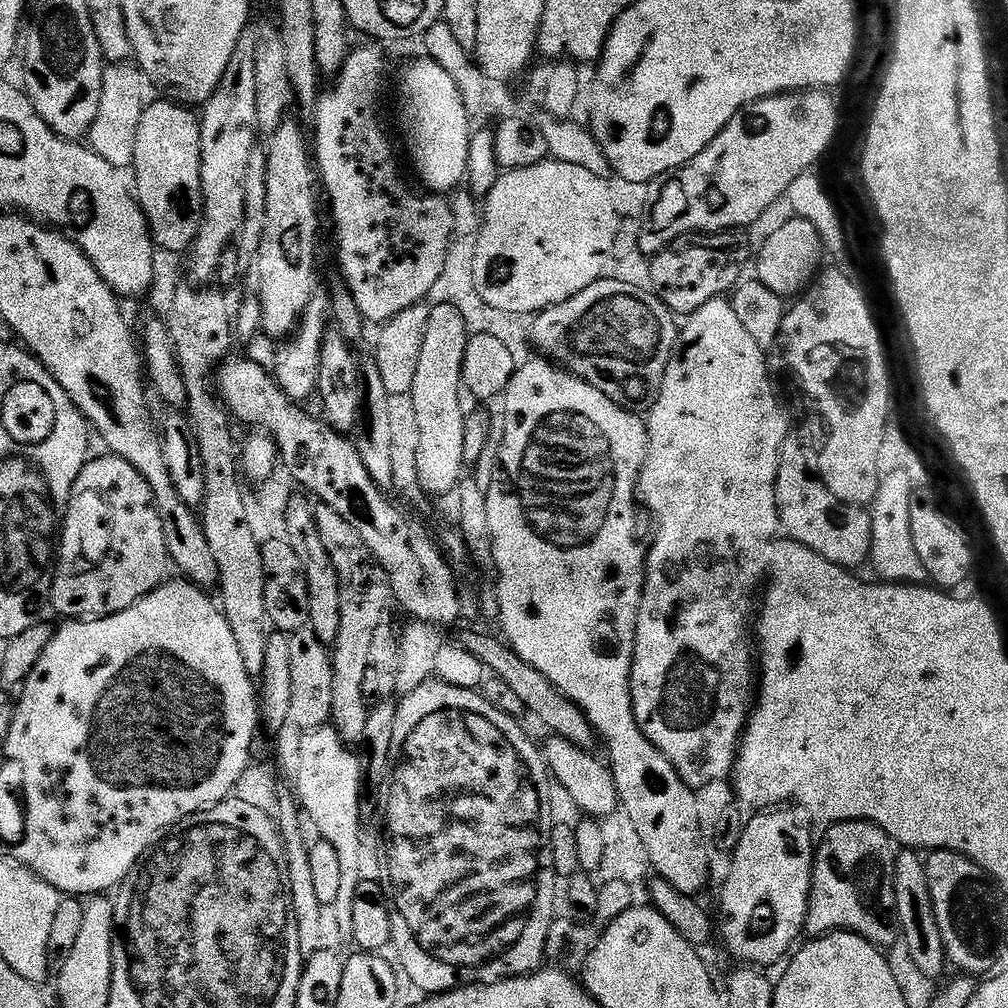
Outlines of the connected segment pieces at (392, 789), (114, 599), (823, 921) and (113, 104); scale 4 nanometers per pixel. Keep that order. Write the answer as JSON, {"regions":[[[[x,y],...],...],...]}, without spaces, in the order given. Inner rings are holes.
{"regions":[[[[432,678],[432,679],[429,679],[429,680],[428,680],[428,681],[430,681],[430,682],[429,682],[429,684],[426,684],[426,683],[427,683],[427,682],[420,682],[420,683],[417,683],[417,684],[416,684],[416,685],[415,685],[415,687],[417,687],[417,688],[416,688],[416,689],[414,689],[414,690],[413,690],[413,692],[412,692],[412,693],[410,693],[410,694],[409,694],[409,696],[408,696],[408,697],[406,697],[406,698],[405,698],[405,700],[404,700],[404,701],[402,701],[402,700],[400,700],[400,701],[399,701],[399,704],[398,704],[398,707],[397,707],[397,725],[396,725],[396,727],[395,727],[395,728],[394,728],[394,740],[393,740],[393,750],[392,750],[392,758],[391,758],[391,771],[390,771],[390,775],[389,775],[389,777],[388,777],[388,779],[387,779],[387,781],[386,781],[386,789],[387,789],[387,788],[388,788],[388,793],[386,793],[386,794],[385,794],[385,796],[384,796],[384,877],[382,877],[382,880],[383,880],[383,883],[384,883],[384,884],[385,884],[385,885],[386,885],[386,895],[387,895],[387,898],[388,898],[388,903],[389,903],[389,905],[390,905],[390,911],[391,911],[391,913],[392,913],[392,942],[391,942],[391,947],[392,947],[392,948],[393,948],[393,949],[395,949],[395,948],[396,948],[396,956],[397,956],[397,957],[396,957],[396,956],[395,956],[395,959],[396,959],[396,960],[397,960],[397,961],[398,961],[398,964],[399,964],[399,960],[398,960],[398,959],[400,959],[400,964],[401,964],[401,965],[400,965],[400,964],[399,964],[399,967],[400,967],[400,968],[401,968],[401,969],[402,969],[402,972],[403,972],[403,968],[402,968],[402,967],[404,967],[404,972],[405,972],[405,974],[406,974],[406,975],[408,975],[408,976],[409,976],[409,978],[410,978],[410,979],[412,979],[412,980],[413,980],[413,982],[414,982],[414,983],[416,983],[416,984],[417,984],[417,986],[418,986],[418,987],[420,987],[420,988],[421,988],[421,990],[422,990],[422,991],[424,991],[424,994],[439,994],[439,993],[441,993],[441,992],[452,992],[452,991],[453,991],[453,990],[455,990],[455,988],[462,988],[462,987],[464,987],[464,985],[466,985],[466,984],[496,984],[496,983],[497,983],[497,982],[498,982],[498,981],[499,981],[499,980],[512,980],[512,979],[514,979],[514,977],[515,977],[515,976],[529,976],[529,974],[531,974],[531,972],[535,972],[535,971],[537,971],[537,969],[539,969],[539,968],[540,968],[540,967],[541,967],[541,965],[543,965],[543,964],[544,964],[544,963],[545,963],[545,960],[546,960],[546,942],[547,942],[547,941],[548,941],[548,938],[547,938],[547,937],[548,937],[548,935],[549,935],[549,934],[550,934],[550,926],[551,926],[551,925],[552,925],[552,922],[553,922],[553,919],[554,919],[554,917],[555,917],[555,916],[556,916],[556,915],[557,915],[557,912],[556,912],[556,852],[555,852],[555,850],[554,850],[554,849],[552,849],[552,830],[554,830],[554,823],[553,823],[553,820],[552,820],[552,816],[551,816],[551,802],[550,802],[550,792],[551,792],[551,790],[552,790],[552,788],[553,788],[553,787],[554,787],[554,784],[553,784],[553,781],[552,781],[552,780],[551,780],[551,779],[550,779],[550,769],[549,769],[549,767],[548,767],[548,765],[547,765],[547,763],[546,763],[546,760],[545,760],[545,757],[544,757],[544,756],[543,756],[543,755],[542,755],[542,752],[541,752],[541,749],[540,749],[540,752],[539,752],[539,750],[538,750],[538,749],[536,749],[536,744],[535,744],[535,742],[534,742],[534,741],[532,741],[532,740],[531,740],[531,738],[530,738],[530,737],[528,737],[528,736],[527,736],[527,734],[526,734],[526,733],[524,733],[524,728],[523,728],[523,726],[522,726],[522,725],[520,725],[520,723],[521,723],[521,721],[520,721],[520,720],[519,720],[519,719],[517,719],[517,717],[514,717],[514,716],[508,716],[508,715],[507,715],[507,714],[506,714],[506,713],[504,713],[504,712],[503,712],[503,711],[502,711],[502,710],[498,710],[498,709],[496,709],[496,708],[495,708],[495,707],[494,707],[494,706],[492,706],[492,705],[491,705],[491,704],[490,704],[490,702],[488,702],[488,701],[487,701],[487,699],[486,699],[486,698],[485,698],[485,696],[484,696],[484,695],[482,695],[482,694],[481,694],[481,693],[480,693],[480,692],[479,692],[479,691],[472,691],[472,690],[470,690],[470,689],[464,689],[464,688],[458,688],[458,687],[456,687],[456,686],[454,686],[454,685],[450,685],[450,684],[446,684],[446,683],[444,683],[444,681],[442,681],[442,680],[441,680],[441,679],[439,679],[439,678]]],[[[103,454],[97,458],[89,459],[88,463],[80,469],[80,477],[72,484],[72,497],[68,500],[68,510],[64,514],[62,521],[62,535],[58,540],[58,559],[52,578],[52,594],[50,597],[50,608],[57,612],[60,618],[71,618],[72,620],[90,620],[94,616],[113,616],[115,612],[126,610],[134,606],[144,596],[149,596],[152,591],[165,583],[166,577],[170,572],[170,561],[168,559],[168,547],[166,546],[166,534],[162,526],[160,512],[156,509],[156,499],[152,497],[150,486],[130,462],[126,462],[120,456]]],[[[864,820],[834,824],[825,832],[828,833],[824,841],[819,841],[816,864],[812,868],[807,935],[819,938],[830,932],[853,932],[881,949],[888,950],[898,940],[894,890],[898,852],[894,841],[876,824],[867,824]]],[[[125,62],[105,67],[102,102],[98,110],[98,118],[90,133],[90,147],[96,155],[121,170],[132,168],[138,126],[146,107],[144,84],[146,85],[144,73],[131,63]]]]}

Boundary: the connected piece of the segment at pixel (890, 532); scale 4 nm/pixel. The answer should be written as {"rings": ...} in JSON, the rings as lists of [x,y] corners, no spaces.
{"rings":[[[890,472],[881,477],[878,494],[870,505],[872,526],[872,555],[870,557],[871,567],[881,581],[890,583],[918,582],[923,577],[923,567],[919,562],[918,550],[912,539],[910,526],[910,496],[913,487],[908,477],[903,473]]]}

